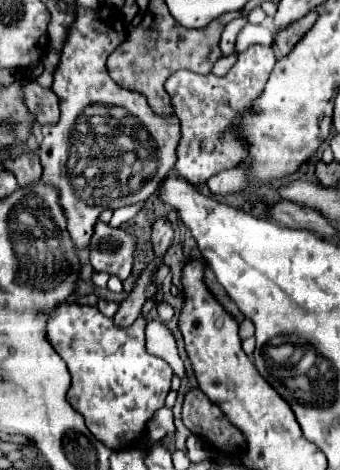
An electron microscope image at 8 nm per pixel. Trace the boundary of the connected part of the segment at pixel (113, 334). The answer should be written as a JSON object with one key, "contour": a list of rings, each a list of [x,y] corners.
{"contour":[[[73,302],[59,304],[47,318],[47,340],[65,360],[71,372],[71,388],[67,392],[67,400],[85,418],[91,434],[111,450],[121,450],[123,446],[129,448],[137,442],[145,430],[147,420],[165,404],[165,396],[173,378],[171,366],[145,350],[145,324],[147,320],[139,316],[129,328],[119,328],[95,306],[79,306]]]}

